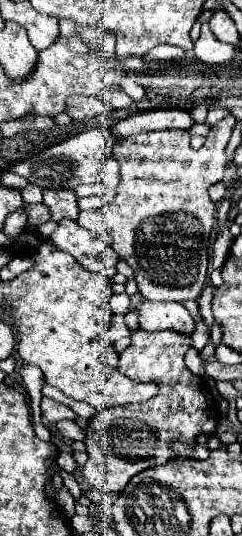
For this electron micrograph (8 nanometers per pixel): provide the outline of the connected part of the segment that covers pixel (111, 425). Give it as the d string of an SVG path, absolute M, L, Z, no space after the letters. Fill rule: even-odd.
M142 328L132 332L130 346L120 354L118 370L136 382L158 382L160 392L154 400L142 404L128 404L128 406L114 406L108 410L100 410L96 418L88 422L88 430L86 430L88 462L82 470L82 478L92 488L102 492L122 492L134 474L168 462L168 458L174 456L170 448L172 442L196 444L198 432L210 434L216 430L218 412L214 410L216 408L214 396L210 394L206 382L200 376L198 376L198 384L194 384L194 374L184 366L184 354L190 348L190 342L192 342L190 336L178 336L178 332L146 332Z

